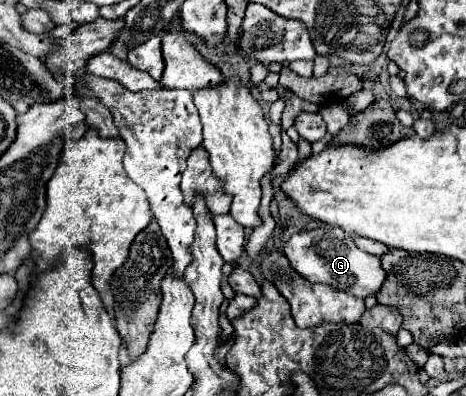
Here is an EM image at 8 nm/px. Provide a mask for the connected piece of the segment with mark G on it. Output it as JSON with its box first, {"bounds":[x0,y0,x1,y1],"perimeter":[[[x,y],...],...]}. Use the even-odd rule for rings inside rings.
{"bounds":[283,228,385,298],"perimeter":[[[317,228],[309,232],[297,232],[287,240],[283,252],[289,258],[291,266],[309,282],[323,282],[359,298],[377,294],[385,280],[381,260],[373,254],[359,250],[353,242],[353,236],[341,232],[341,228]]]}

